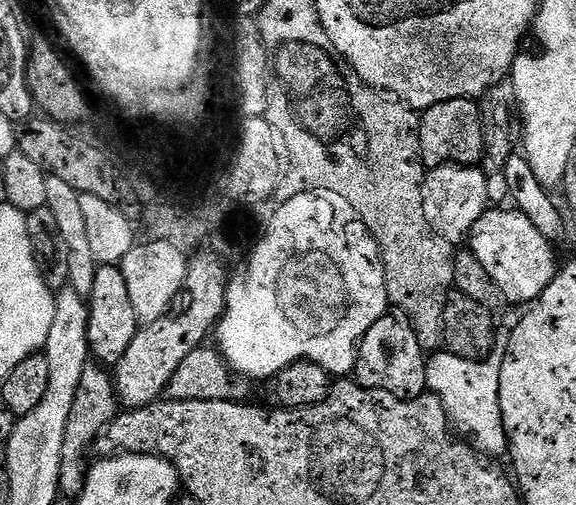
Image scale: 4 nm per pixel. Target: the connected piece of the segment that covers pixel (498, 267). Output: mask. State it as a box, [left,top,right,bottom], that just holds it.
[470,209,558,305]

